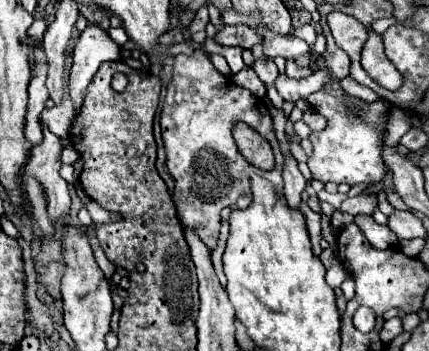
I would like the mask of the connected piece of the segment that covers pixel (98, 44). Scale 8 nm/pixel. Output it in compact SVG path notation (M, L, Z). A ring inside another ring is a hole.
M91 25L79 35L79 41L75 43L71 57L73 67L69 75L69 97L73 101L75 113L79 113L87 87L93 75L97 73L99 65L105 61L119 59L121 47L107 35L107 31L99 29L97 25Z

